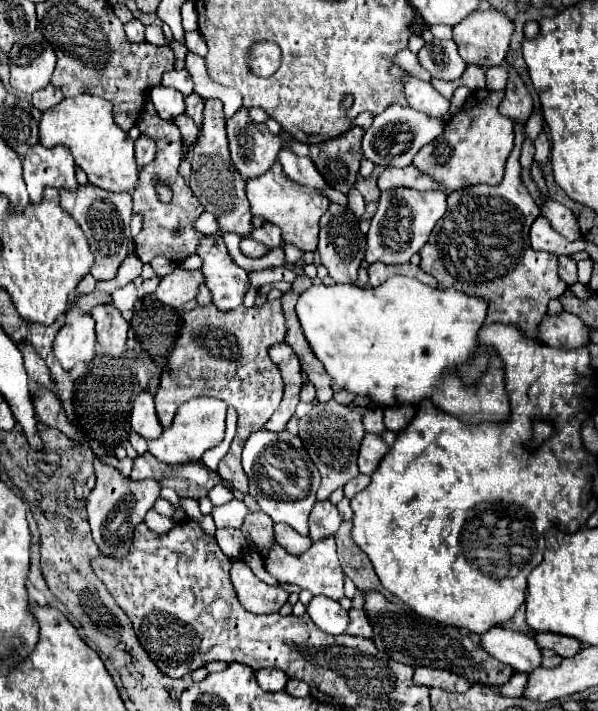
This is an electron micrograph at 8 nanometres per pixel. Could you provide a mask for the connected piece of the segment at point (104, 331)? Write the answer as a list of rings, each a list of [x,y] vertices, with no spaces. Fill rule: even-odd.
[[[101,305],[91,309],[91,317],[97,323],[97,343],[101,347],[101,353],[121,357],[125,353],[125,341],[129,329],[121,313],[111,305]]]

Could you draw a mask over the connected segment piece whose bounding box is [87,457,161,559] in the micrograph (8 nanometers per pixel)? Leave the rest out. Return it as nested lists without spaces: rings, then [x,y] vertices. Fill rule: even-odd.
[[[95,457],[95,473],[97,473],[97,485],[87,497],[87,515],[89,515],[93,541],[97,543],[103,555],[123,559],[125,553],[129,553],[127,547],[131,547],[135,525],[143,521],[145,513],[157,501],[161,485],[153,479],[131,481],[129,477],[123,477],[117,469],[99,463],[97,457]]]

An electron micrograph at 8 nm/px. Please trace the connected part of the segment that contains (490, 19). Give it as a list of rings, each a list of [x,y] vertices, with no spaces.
[[[497,9],[489,11],[473,11],[467,15],[459,25],[453,27],[453,41],[459,47],[459,55],[465,63],[477,63],[481,67],[493,67],[501,65],[507,51],[509,51],[509,39],[513,35],[513,23],[511,19]]]

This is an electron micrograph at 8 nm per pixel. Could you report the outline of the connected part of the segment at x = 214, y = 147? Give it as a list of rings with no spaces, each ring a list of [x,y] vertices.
[[[205,99],[205,113],[203,113],[203,127],[197,137],[197,143],[191,151],[191,177],[189,185],[193,193],[199,197],[205,211],[213,213],[219,219],[221,231],[235,231],[239,235],[249,235],[251,225],[251,211],[247,205],[247,193],[245,193],[245,181],[237,173],[237,169],[231,163],[229,157],[229,143],[225,133],[225,117],[223,117],[223,103],[219,99]]]

